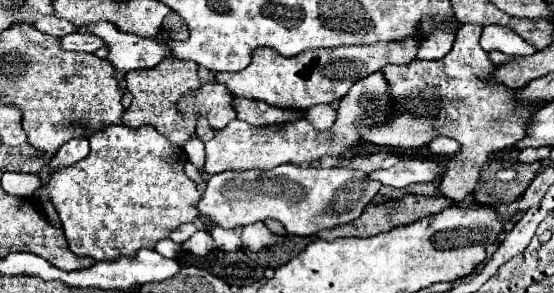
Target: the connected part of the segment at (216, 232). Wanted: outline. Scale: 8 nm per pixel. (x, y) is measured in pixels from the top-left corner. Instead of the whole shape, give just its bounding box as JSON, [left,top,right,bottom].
[211,227,241,251]

